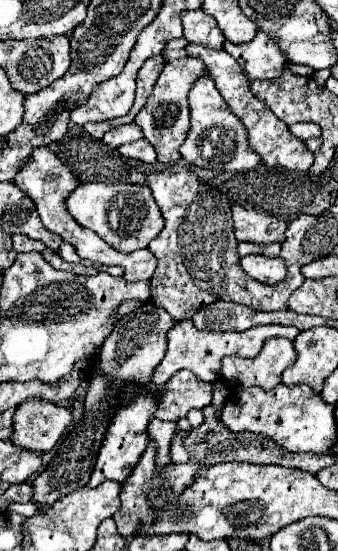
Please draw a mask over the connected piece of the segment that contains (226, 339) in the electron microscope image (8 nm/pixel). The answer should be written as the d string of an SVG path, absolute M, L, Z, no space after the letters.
M191 320L175 322L175 326L167 334L169 348L165 352L165 358L161 360L161 364L153 372L153 382L157 386L163 386L177 370L183 370L183 368L185 370L191 370L199 380L215 382L215 380L219 380L219 368L221 368L221 358L223 356L253 358L255 354L259 354L261 346L263 346L263 342L267 338L295 340L297 334L299 334L299 330L294 326L284 326L281 324L259 325L247 330L247 332L223 332L221 334L221 332L201 332L201 330L197 330L193 326Z

